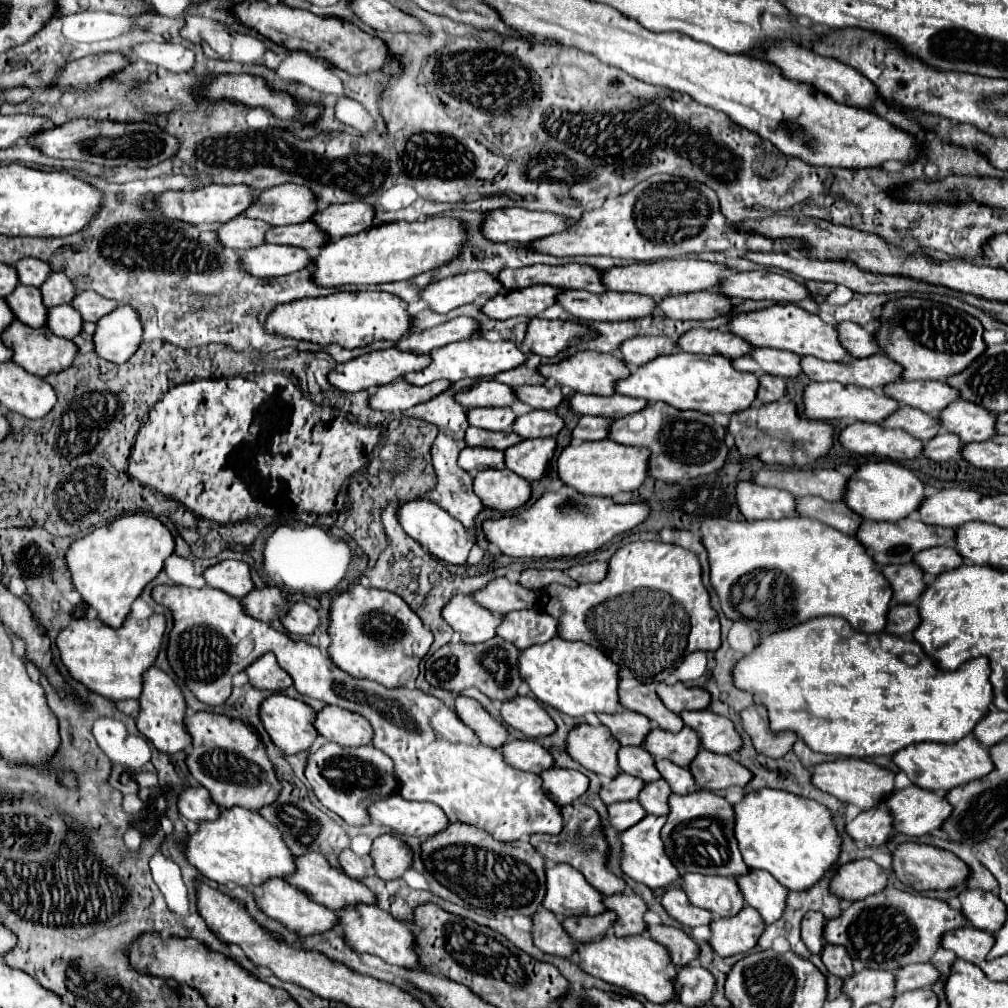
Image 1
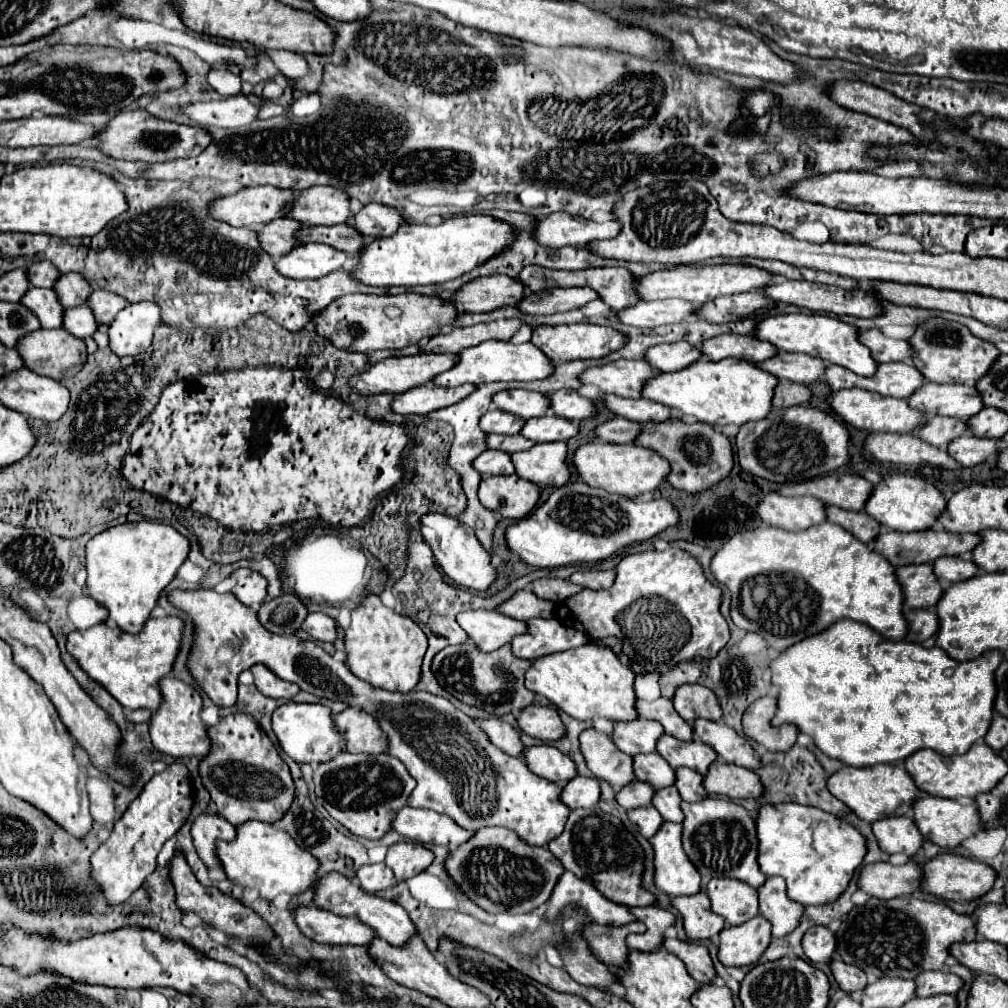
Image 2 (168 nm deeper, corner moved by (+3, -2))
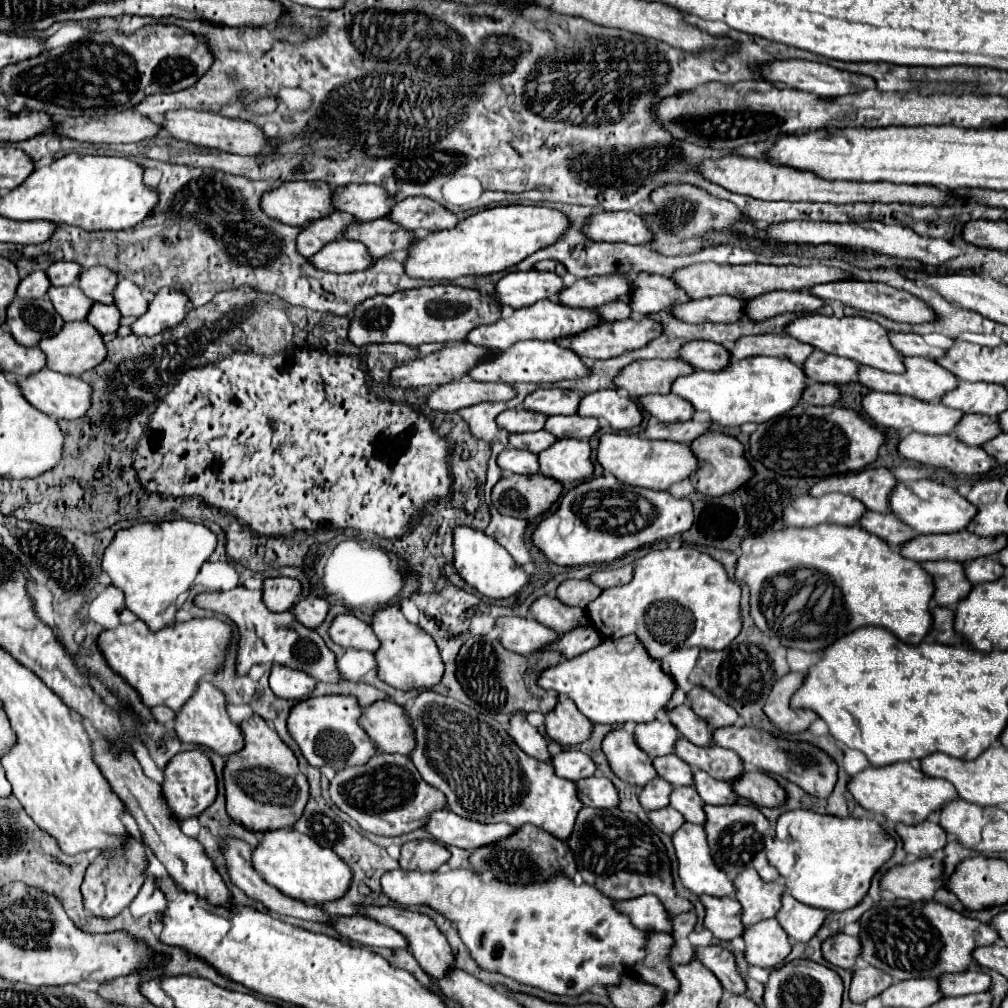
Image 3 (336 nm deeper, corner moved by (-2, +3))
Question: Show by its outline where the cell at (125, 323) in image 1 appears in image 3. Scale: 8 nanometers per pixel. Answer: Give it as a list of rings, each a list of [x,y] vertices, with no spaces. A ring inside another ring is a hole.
[[[162,288],[148,306],[148,312],[132,324],[136,336],[154,336],[166,328],[178,326],[186,314],[192,310],[192,304],[184,290],[180,288]]]

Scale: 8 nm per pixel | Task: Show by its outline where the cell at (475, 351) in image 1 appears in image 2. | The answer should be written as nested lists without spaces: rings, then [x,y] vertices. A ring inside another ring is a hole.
[[[485,341],[475,347],[461,349],[459,361],[445,373],[439,373],[431,379],[437,387],[457,387],[463,383],[489,383],[489,381],[533,381],[533,379],[545,379],[553,373],[551,361],[539,351],[533,343],[523,345],[511,345],[507,341]]]

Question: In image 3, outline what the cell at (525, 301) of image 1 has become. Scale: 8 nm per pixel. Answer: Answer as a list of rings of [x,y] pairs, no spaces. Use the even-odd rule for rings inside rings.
[[[608,274],[576,280],[560,292],[560,302],[574,308],[598,308],[630,294],[630,278],[626,274]]]

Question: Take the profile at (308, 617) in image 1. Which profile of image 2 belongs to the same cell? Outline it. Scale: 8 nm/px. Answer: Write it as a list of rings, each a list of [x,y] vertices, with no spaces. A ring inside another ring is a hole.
[[[309,613],[301,625],[301,629],[317,639],[317,641],[327,641],[327,643],[333,643],[335,641],[335,621],[323,613]]]

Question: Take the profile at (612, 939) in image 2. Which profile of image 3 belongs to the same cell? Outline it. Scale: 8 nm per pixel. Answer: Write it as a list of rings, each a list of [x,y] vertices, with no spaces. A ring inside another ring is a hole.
[[[650,932],[648,956],[640,964],[636,964],[638,978],[646,984],[660,988],[666,994],[676,994],[680,988],[680,982],[676,982],[676,976],[672,972],[672,962],[668,960],[672,946],[674,946],[672,936]]]

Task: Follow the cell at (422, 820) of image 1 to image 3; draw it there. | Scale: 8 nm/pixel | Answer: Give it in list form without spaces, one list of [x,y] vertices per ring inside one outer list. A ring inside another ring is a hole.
[[[450,810],[434,812],[426,828],[438,842],[464,850],[476,850],[482,846],[496,844],[516,832],[516,828],[512,828],[510,824],[482,824],[462,818]]]

